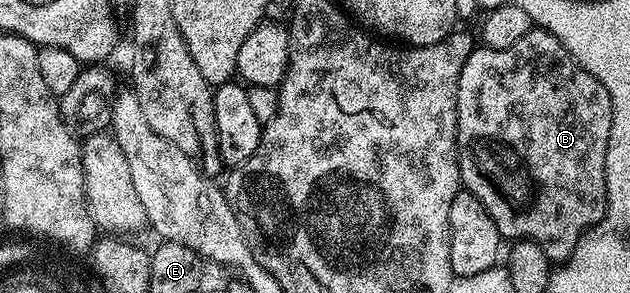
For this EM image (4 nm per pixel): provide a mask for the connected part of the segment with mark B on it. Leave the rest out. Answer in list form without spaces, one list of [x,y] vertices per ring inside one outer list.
[[[535,25],[521,41],[509,45],[509,49],[493,49],[482,45],[476,46],[469,53],[465,65],[461,69],[459,78],[459,100],[457,101],[457,149],[459,151],[459,178],[462,186],[493,217],[493,225],[497,225],[500,236],[507,241],[531,239],[541,245],[547,258],[552,261],[562,261],[571,255],[575,245],[583,232],[587,231],[607,212],[607,190],[605,189],[605,153],[609,145],[609,129],[613,121],[613,105],[605,85],[593,77],[578,61],[563,48],[563,42],[553,33]]]

